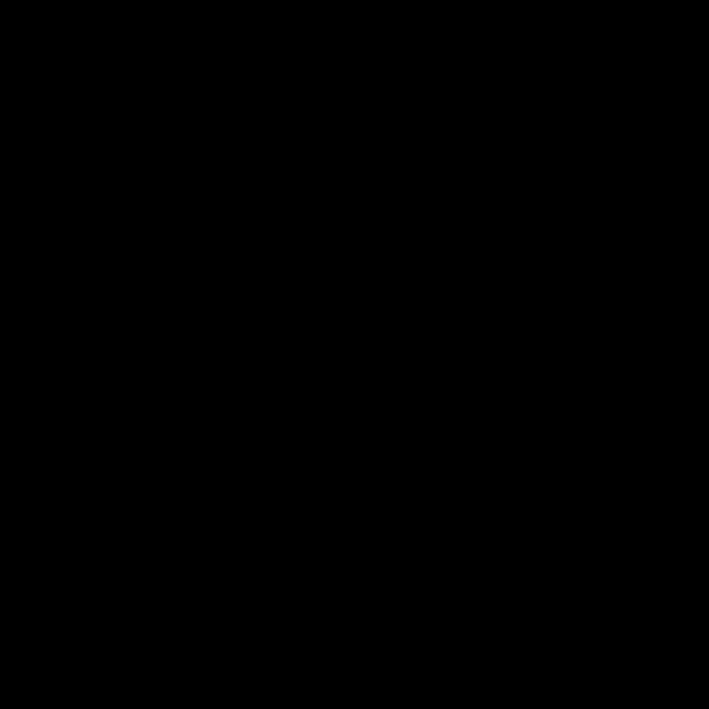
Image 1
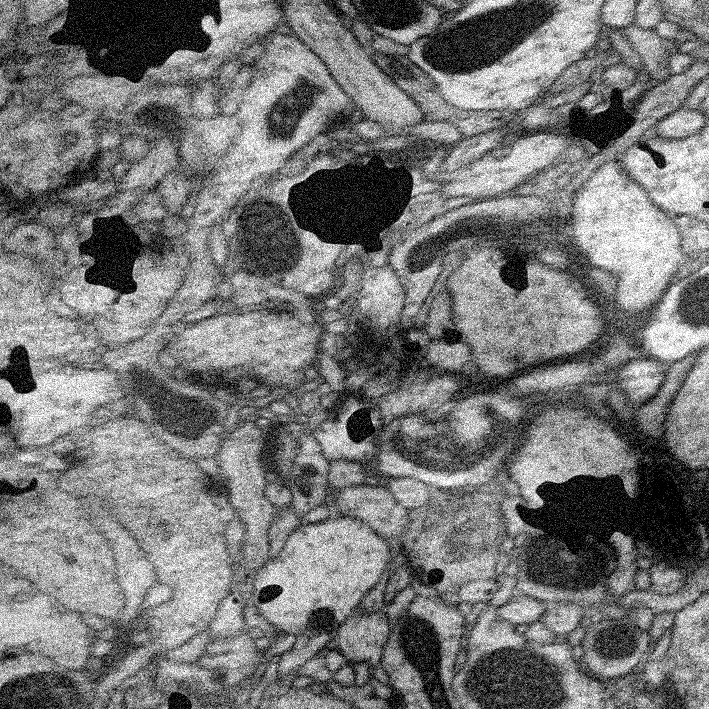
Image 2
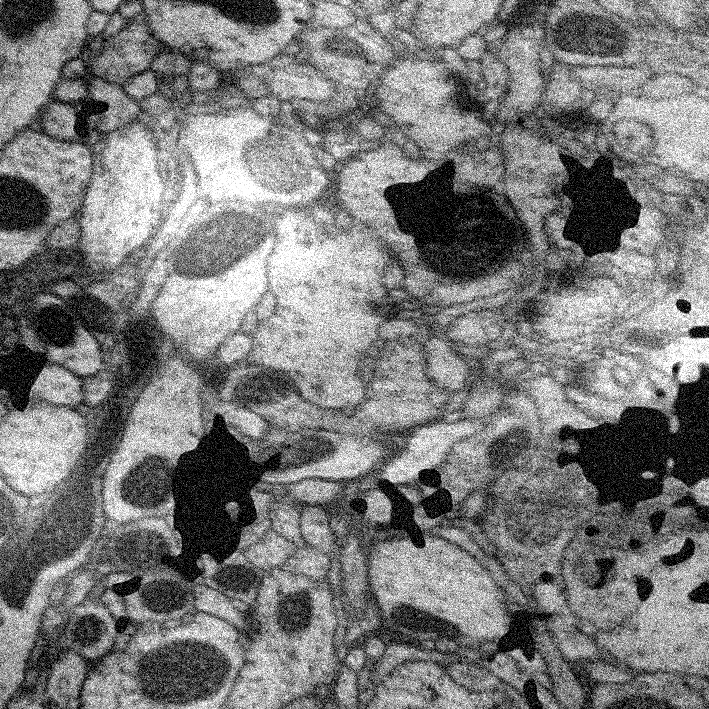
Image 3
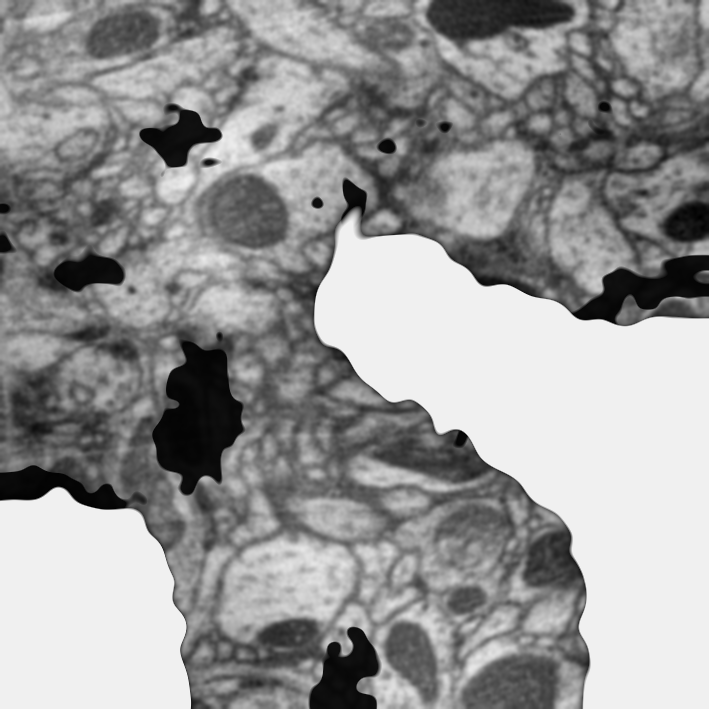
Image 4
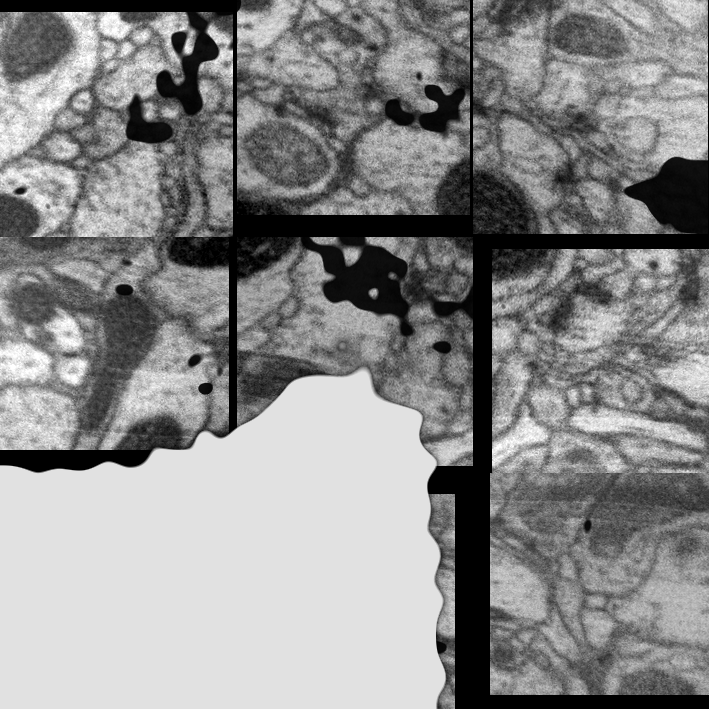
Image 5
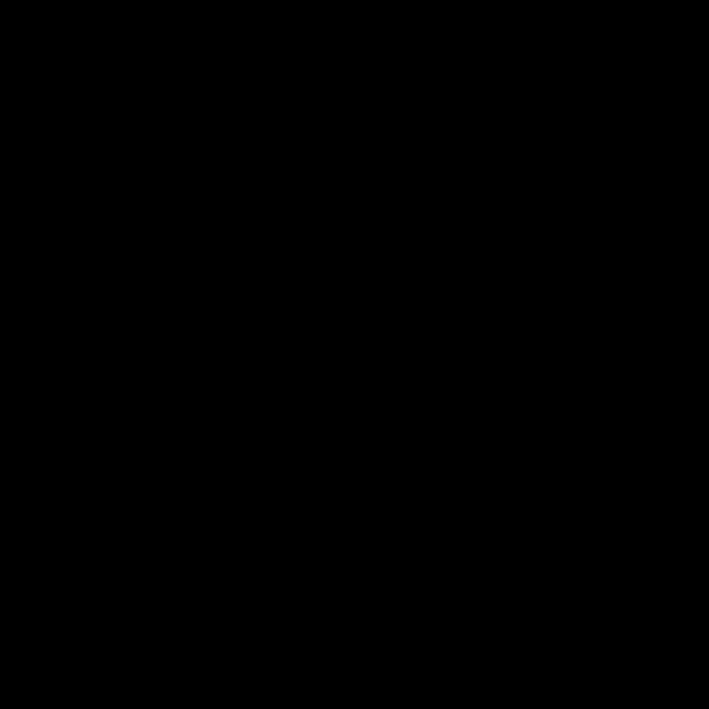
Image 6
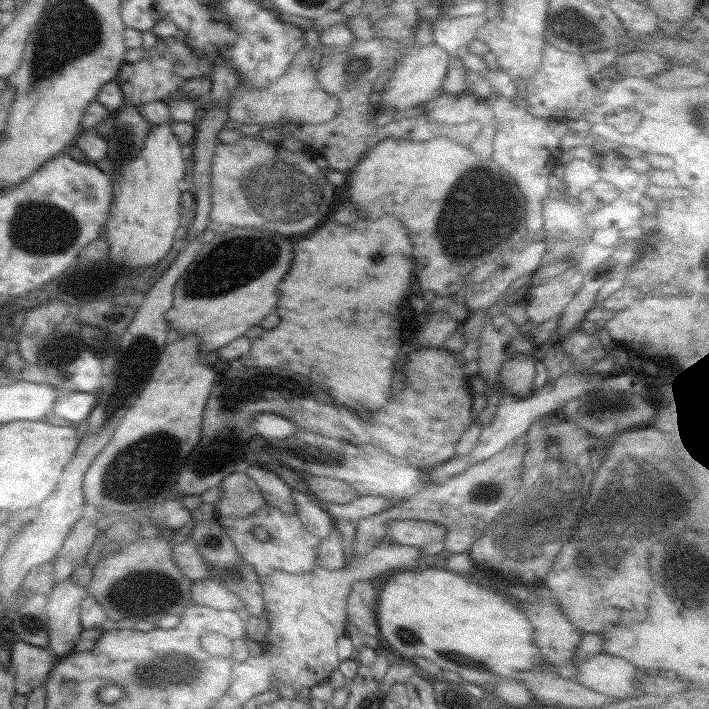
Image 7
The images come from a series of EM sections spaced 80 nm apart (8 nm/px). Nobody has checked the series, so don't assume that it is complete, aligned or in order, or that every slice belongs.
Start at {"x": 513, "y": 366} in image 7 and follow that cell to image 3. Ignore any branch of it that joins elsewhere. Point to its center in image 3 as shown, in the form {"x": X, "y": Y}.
{"x": 530, "y": 510}

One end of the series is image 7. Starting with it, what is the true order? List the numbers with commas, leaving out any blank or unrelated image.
7, 5, 3, 4, 2

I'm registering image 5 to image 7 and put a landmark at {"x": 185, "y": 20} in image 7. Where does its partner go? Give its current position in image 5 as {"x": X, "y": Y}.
{"x": 166, "y": 20}

